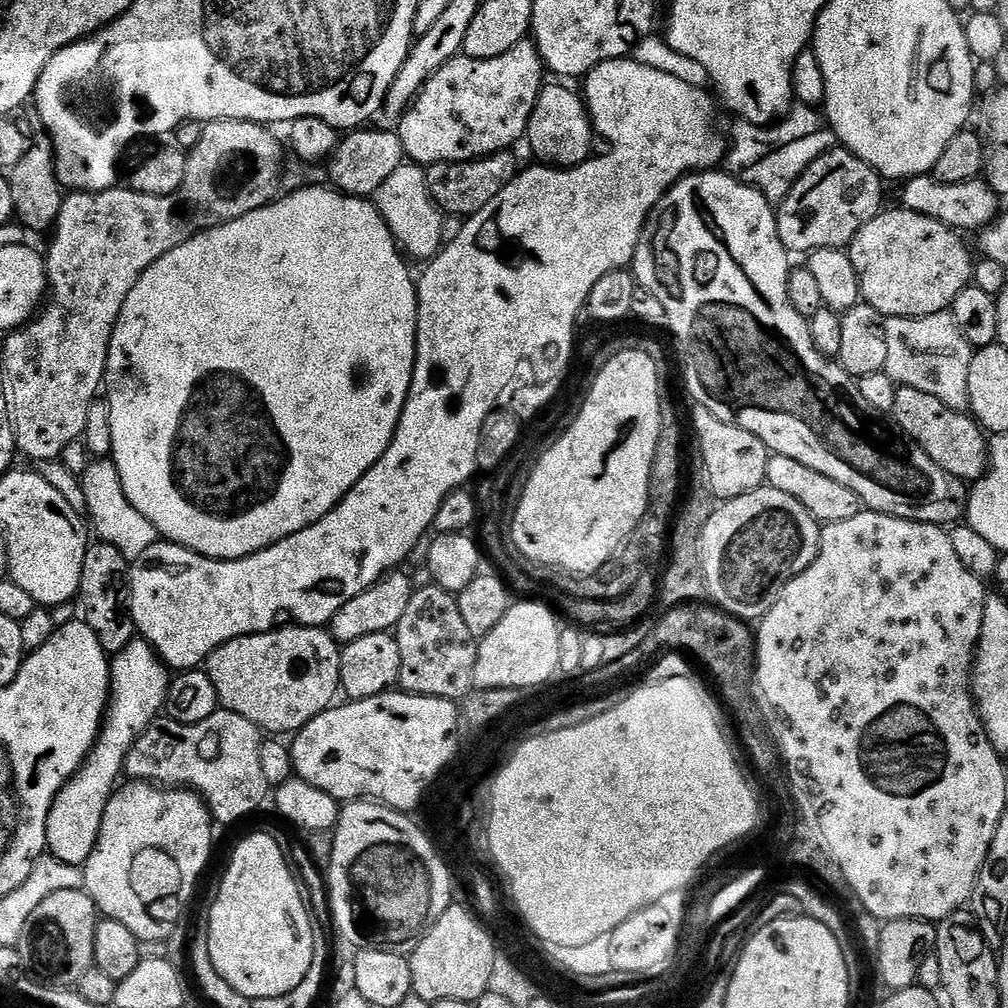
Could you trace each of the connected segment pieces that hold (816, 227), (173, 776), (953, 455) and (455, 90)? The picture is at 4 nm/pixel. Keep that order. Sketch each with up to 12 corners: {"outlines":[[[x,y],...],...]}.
{"outlines":[[[843,146],[775,205],[792,254],[847,249],[880,215],[877,172]],[[242,714],[157,719],[124,763],[133,781],[200,793],[217,825],[270,785]],[[897,387],[891,419],[942,470],[988,471],[989,441],[968,412]],[[535,43],[453,57],[400,120],[417,165],[511,149],[545,83]]]}

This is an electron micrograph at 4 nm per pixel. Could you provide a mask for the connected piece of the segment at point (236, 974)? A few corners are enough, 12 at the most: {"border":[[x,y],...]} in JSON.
{"border":[[274,837],[233,850],[206,931],[250,1001],[290,994],[318,940]]}

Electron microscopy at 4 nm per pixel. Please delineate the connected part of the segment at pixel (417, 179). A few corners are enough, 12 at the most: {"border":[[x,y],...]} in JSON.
{"border":[[401,166],[374,203],[409,257],[428,262],[445,239],[445,217],[424,172]]}

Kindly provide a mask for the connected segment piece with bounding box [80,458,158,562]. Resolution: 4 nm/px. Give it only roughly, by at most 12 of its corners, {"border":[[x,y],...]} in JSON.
{"border":[[111,458],[80,477],[99,543],[130,562],[158,543]]}

